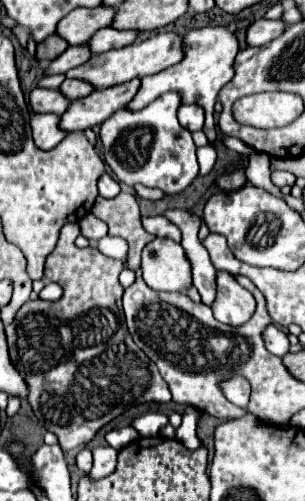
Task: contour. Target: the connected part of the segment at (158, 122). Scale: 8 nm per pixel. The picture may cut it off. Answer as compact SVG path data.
M162 94L154 102L150 102L146 108L138 112L130 110L118 110L114 112L106 122L100 126L100 140L104 146L104 160L110 166L110 170L116 174L116 178L128 186L148 186L148 188L160 188L164 194L174 196L184 192L194 178L198 176L198 160L196 160L196 144L192 142L192 134L178 124L176 110L180 106L178 94Z

